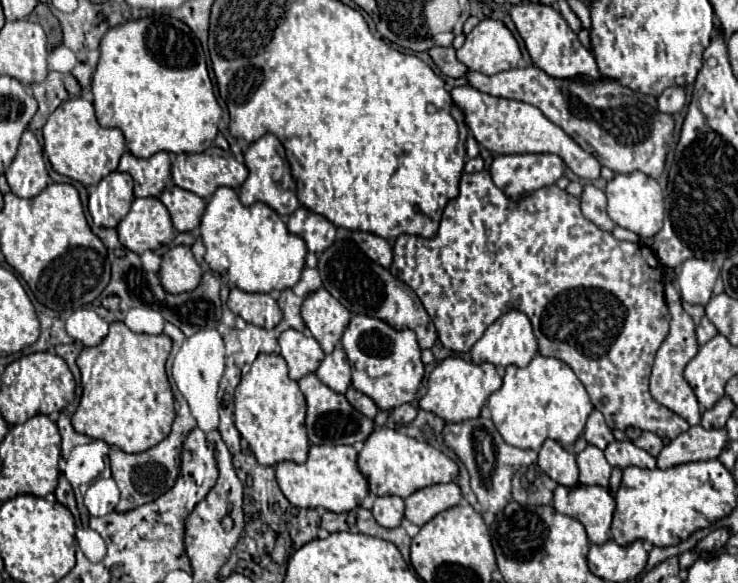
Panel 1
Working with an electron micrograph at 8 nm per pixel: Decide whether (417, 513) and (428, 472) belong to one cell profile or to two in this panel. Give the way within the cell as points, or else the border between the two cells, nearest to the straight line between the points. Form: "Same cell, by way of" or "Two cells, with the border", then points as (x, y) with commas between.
Two cells, with the border (404, 498), (430, 485), (456, 481)

